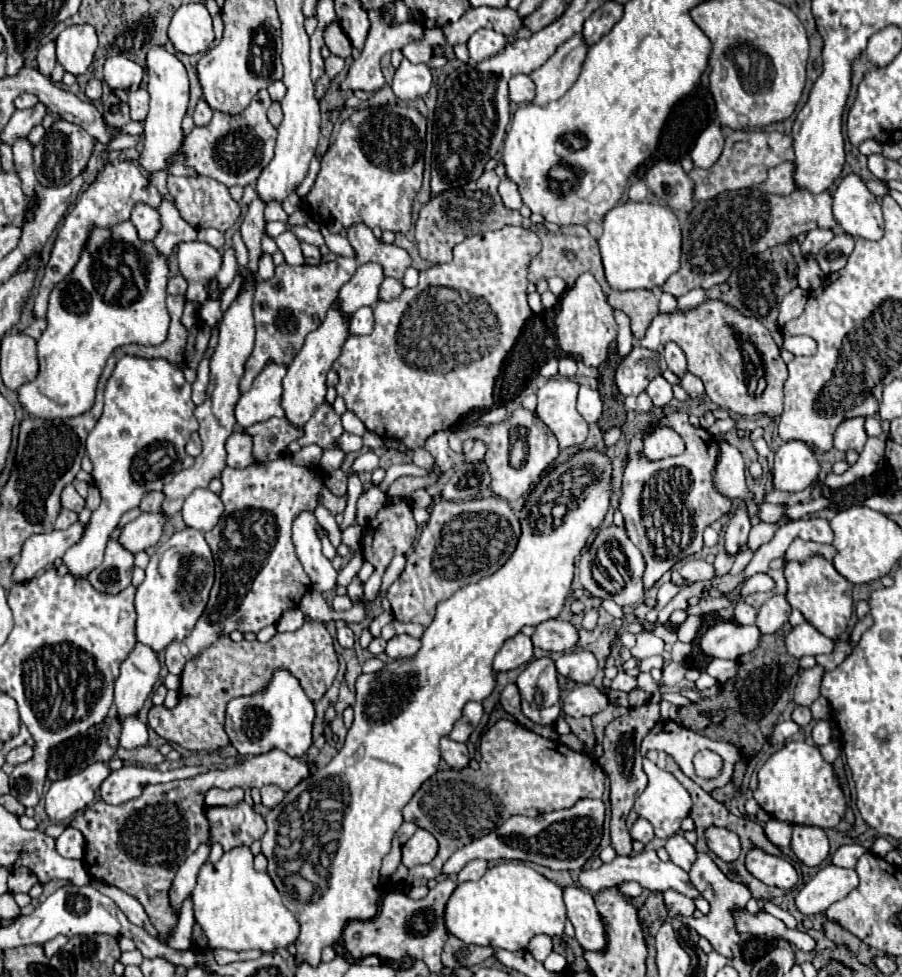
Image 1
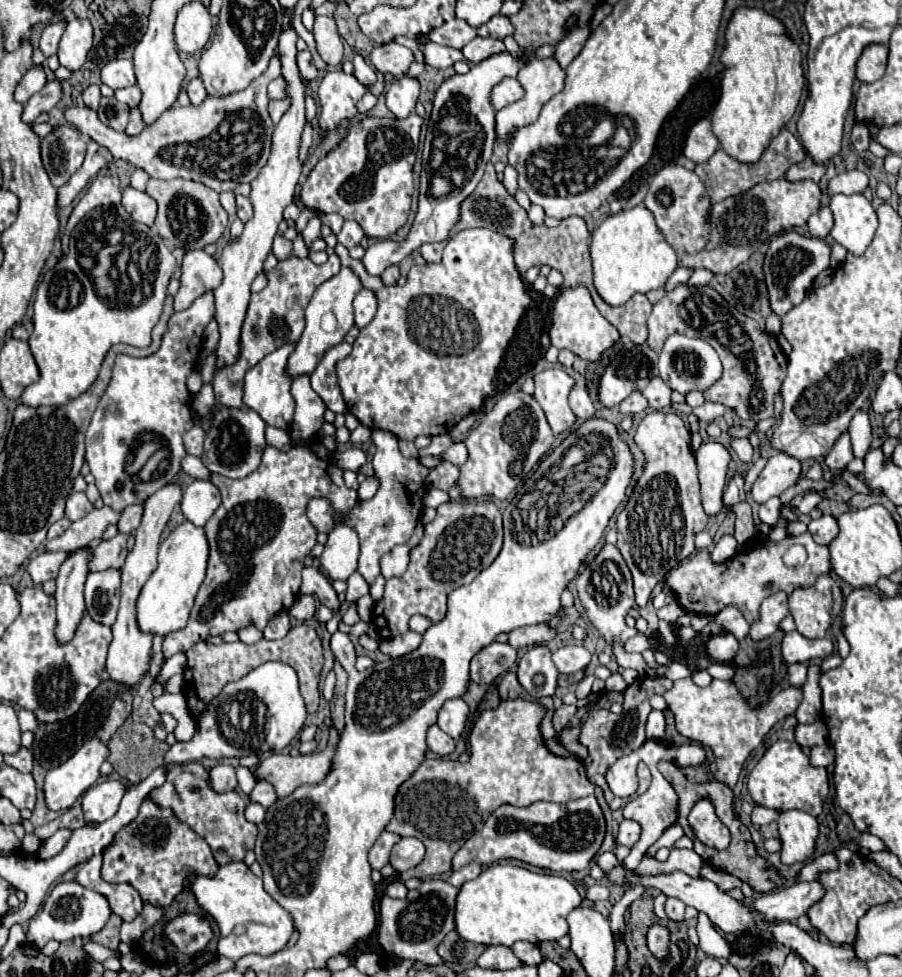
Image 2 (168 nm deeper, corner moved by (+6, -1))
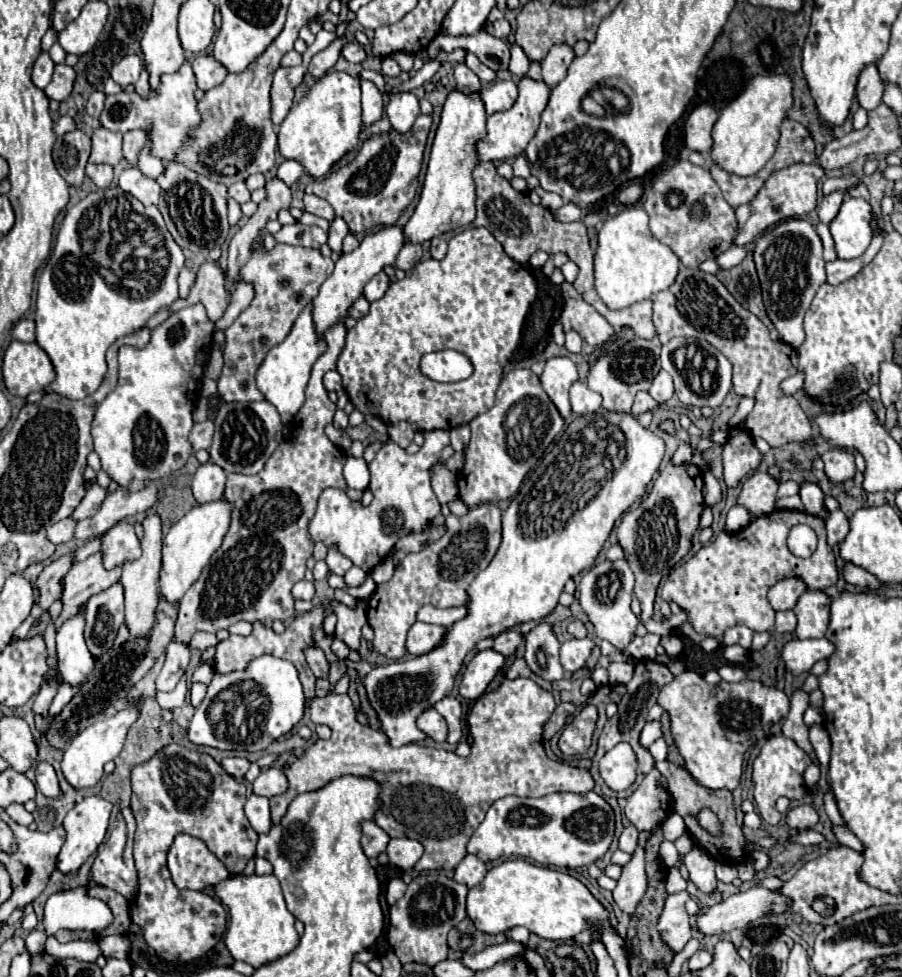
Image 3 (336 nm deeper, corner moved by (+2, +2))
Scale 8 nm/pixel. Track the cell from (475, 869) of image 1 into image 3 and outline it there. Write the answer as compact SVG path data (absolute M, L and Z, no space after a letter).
M468 854L468 856L458 864L456 874L454 874L454 880L460 882L460 884L466 884L468 888L472 888L472 886L476 886L476 884L480 884L480 882L484 880L486 872L488 872L486 864L484 864L478 856Z

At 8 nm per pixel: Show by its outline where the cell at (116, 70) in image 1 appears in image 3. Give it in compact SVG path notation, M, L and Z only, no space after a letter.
M132 54L132 56L124 56L118 64L114 64L110 74L112 74L114 82L118 82L122 88L126 88L130 84L136 84L140 70L142 70L142 62L136 54Z

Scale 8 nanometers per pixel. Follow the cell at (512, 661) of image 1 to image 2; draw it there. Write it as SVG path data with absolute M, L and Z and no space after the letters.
M494 641L470 661L470 677L474 683L488 685L516 663L518 651L508 643Z

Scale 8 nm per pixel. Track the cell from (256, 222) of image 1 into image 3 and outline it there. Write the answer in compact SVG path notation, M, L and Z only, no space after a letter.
M234 182L234 184L228 188L228 196L234 198L238 204L250 200L250 192L248 192L248 188L246 188L244 182Z

